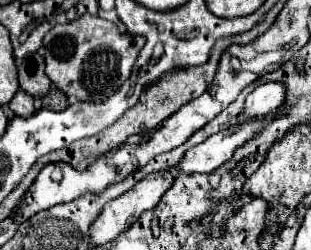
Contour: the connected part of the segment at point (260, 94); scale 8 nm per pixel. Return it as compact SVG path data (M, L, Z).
M276 82L260 84L254 92L248 94L244 102L244 116L246 118L262 118L264 114L270 114L278 110L284 104L284 86Z

